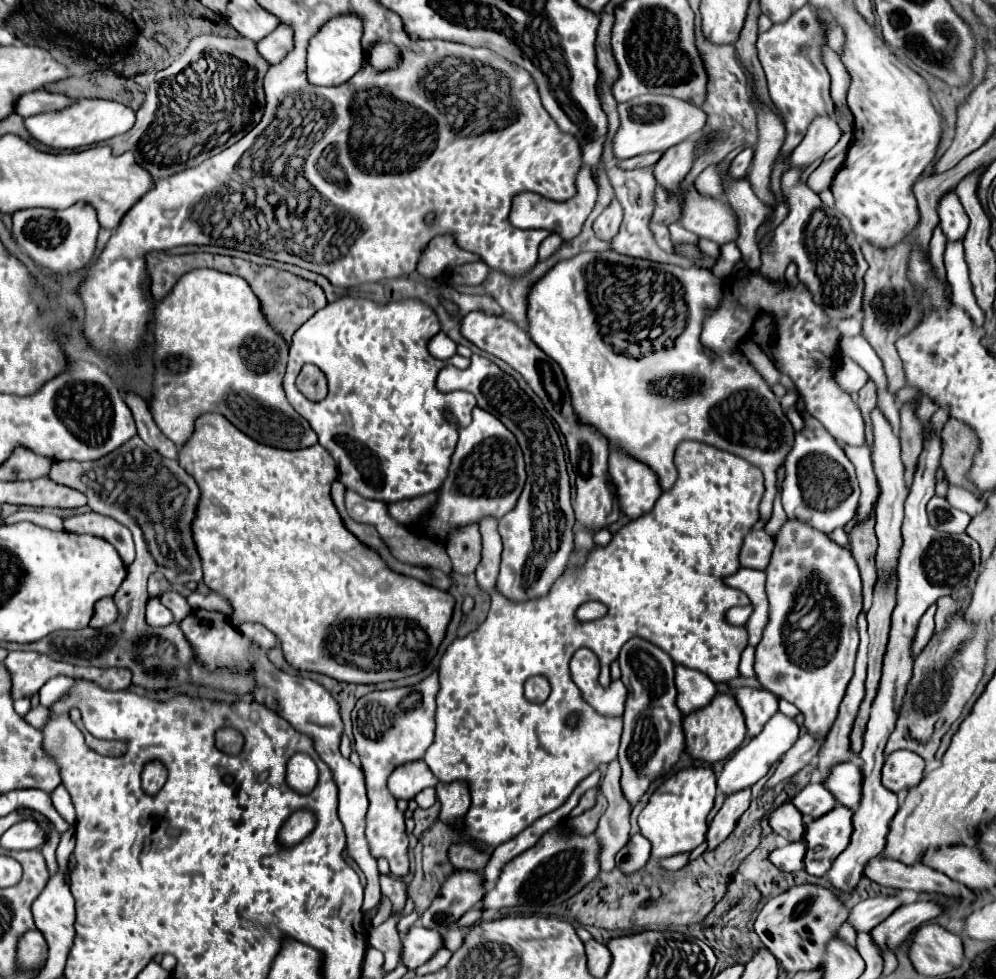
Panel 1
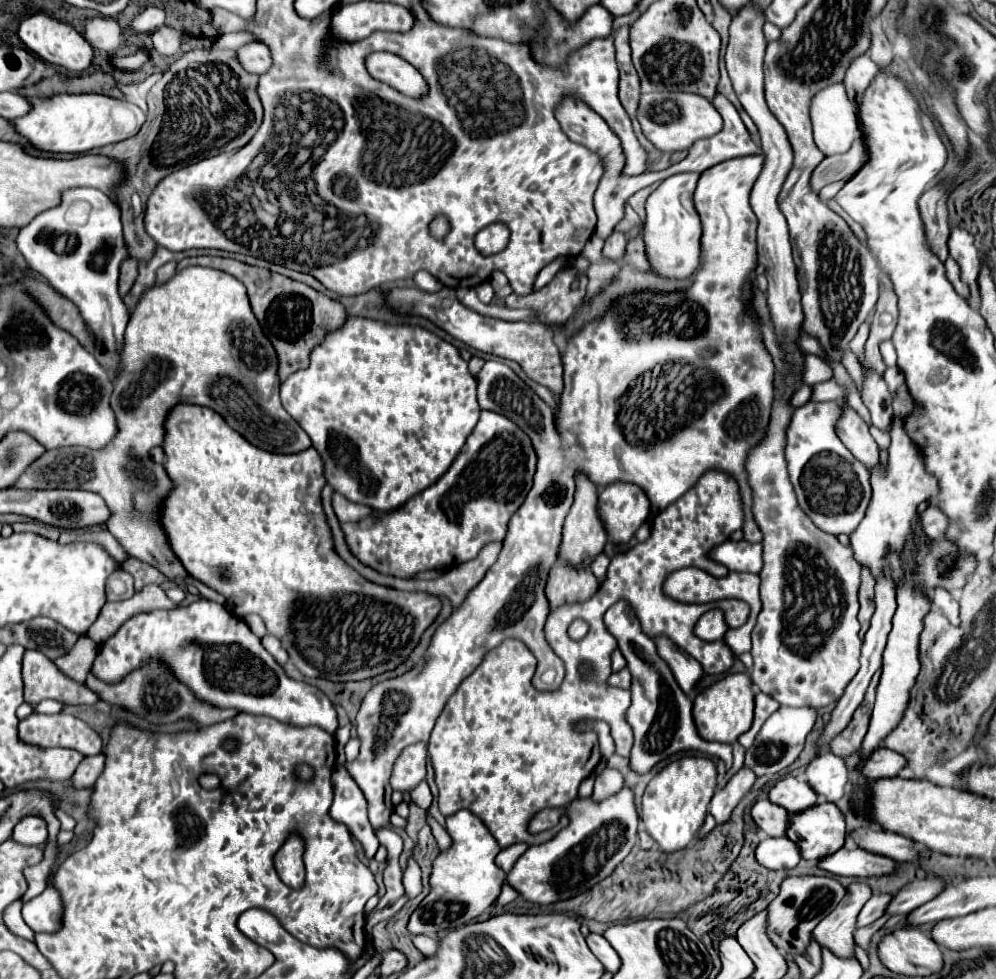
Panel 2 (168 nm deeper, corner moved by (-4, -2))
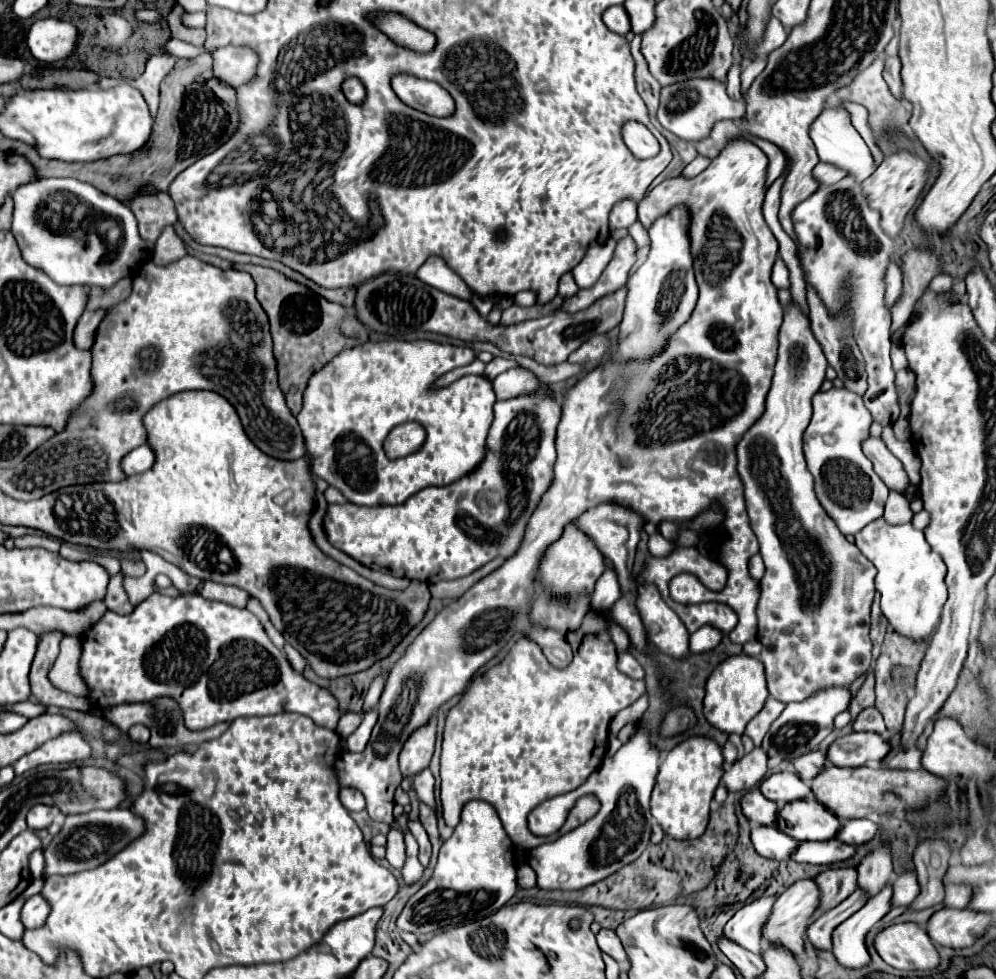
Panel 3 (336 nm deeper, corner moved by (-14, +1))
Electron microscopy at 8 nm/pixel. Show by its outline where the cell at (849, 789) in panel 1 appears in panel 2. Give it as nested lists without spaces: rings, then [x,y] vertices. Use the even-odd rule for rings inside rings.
[[[824,751],[806,765],[806,781],[816,791],[820,801],[840,803],[846,797],[848,767],[846,761]]]

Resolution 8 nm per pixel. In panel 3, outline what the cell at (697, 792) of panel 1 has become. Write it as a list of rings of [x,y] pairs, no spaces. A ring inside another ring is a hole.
[[[694,736],[668,752],[660,764],[652,792],[652,816],[662,826],[664,834],[672,836],[674,840],[694,840],[702,836],[710,818],[710,802],[722,774],[724,756],[720,756],[720,746],[710,738]]]

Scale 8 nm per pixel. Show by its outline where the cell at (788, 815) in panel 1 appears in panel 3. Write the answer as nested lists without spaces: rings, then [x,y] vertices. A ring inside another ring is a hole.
[[[752,790],[742,798],[742,812],[754,824],[776,826],[774,820],[778,818],[778,806],[772,800],[766,800],[760,790]]]

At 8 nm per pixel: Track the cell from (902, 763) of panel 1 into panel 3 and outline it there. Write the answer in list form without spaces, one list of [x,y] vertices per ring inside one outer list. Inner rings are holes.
[[[852,732],[848,736],[838,738],[828,748],[828,760],[834,766],[846,766],[846,768],[858,768],[866,766],[868,762],[878,764],[886,758],[890,752],[890,744],[874,732]]]

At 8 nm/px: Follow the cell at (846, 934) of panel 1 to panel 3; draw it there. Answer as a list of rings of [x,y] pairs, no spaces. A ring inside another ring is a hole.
[[[906,872],[906,874],[902,874],[902,876],[898,876],[894,880],[894,884],[892,884],[892,908],[906,906],[916,896],[918,896],[918,880],[916,880],[916,874]]]

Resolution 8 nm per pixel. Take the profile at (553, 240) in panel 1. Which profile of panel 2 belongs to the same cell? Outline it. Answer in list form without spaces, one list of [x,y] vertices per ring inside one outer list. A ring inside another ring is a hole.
[[[558,259],[558,261],[546,265],[546,267],[538,273],[538,277],[536,277],[534,285],[532,285],[532,291],[538,291],[538,289],[542,289],[546,283],[550,283],[550,281],[554,279],[554,275],[560,271],[560,267],[564,267],[564,265],[566,265],[566,259]]]

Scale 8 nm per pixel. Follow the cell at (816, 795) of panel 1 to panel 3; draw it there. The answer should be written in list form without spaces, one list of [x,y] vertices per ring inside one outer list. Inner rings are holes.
[[[784,770],[772,774],[760,784],[760,792],[778,804],[790,804],[790,800],[806,800],[812,798],[812,788],[800,780],[796,772]]]

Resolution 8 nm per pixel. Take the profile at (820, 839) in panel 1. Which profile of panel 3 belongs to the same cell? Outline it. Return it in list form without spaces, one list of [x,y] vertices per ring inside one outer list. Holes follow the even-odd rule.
[[[810,798],[786,804],[778,814],[778,828],[798,842],[818,842],[834,840],[842,824],[824,804]]]

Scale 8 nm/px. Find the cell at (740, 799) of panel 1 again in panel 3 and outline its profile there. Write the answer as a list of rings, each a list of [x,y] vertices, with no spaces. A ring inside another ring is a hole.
[[[754,748],[750,754],[736,760],[722,776],[724,786],[730,794],[740,792],[744,788],[754,788],[766,774],[766,752],[762,748]]]

